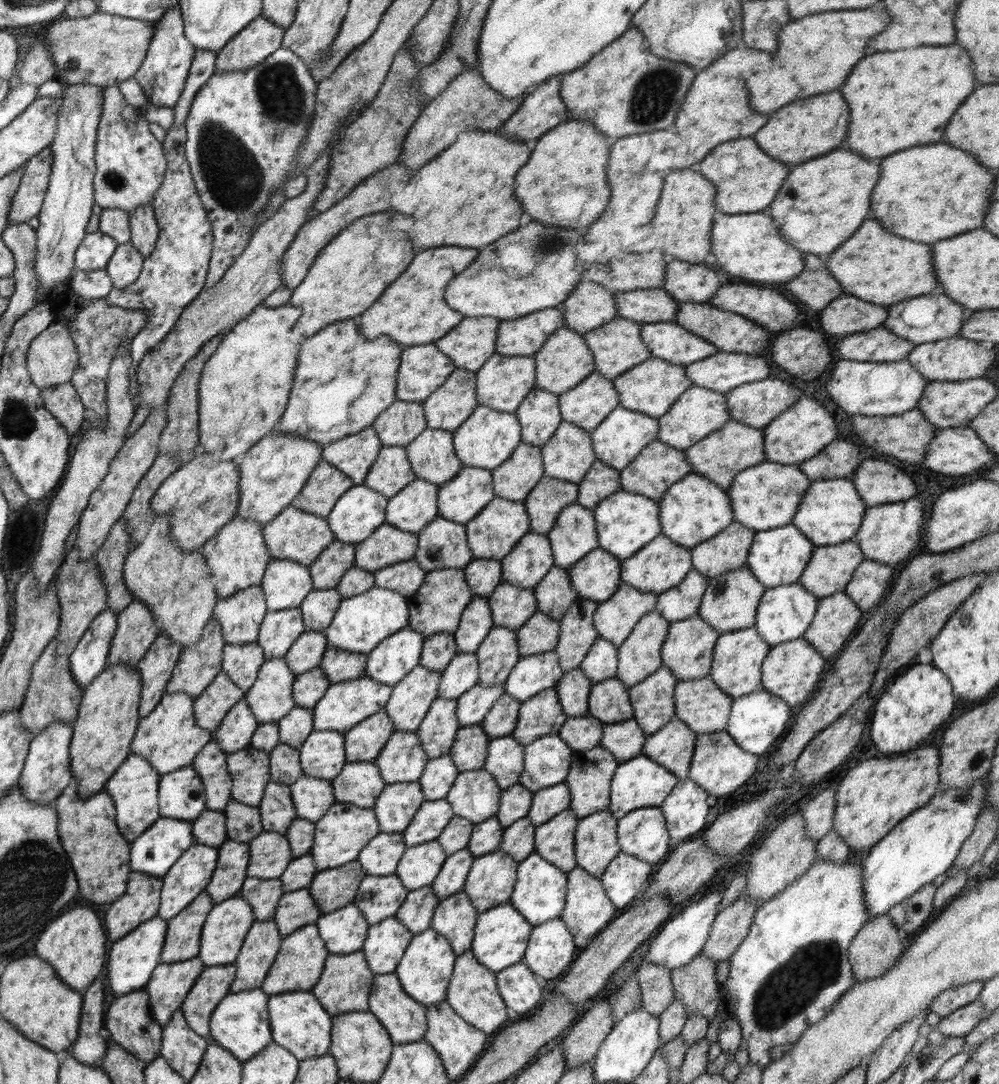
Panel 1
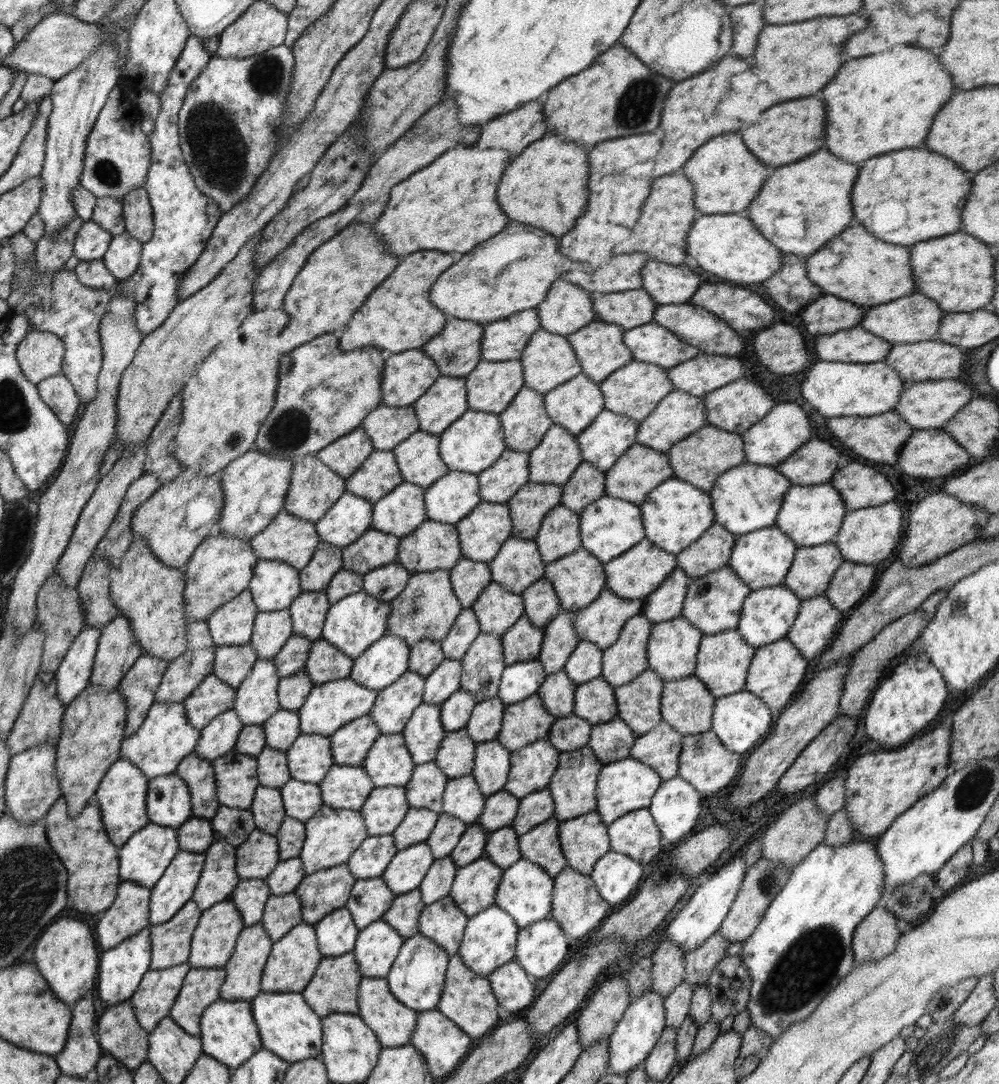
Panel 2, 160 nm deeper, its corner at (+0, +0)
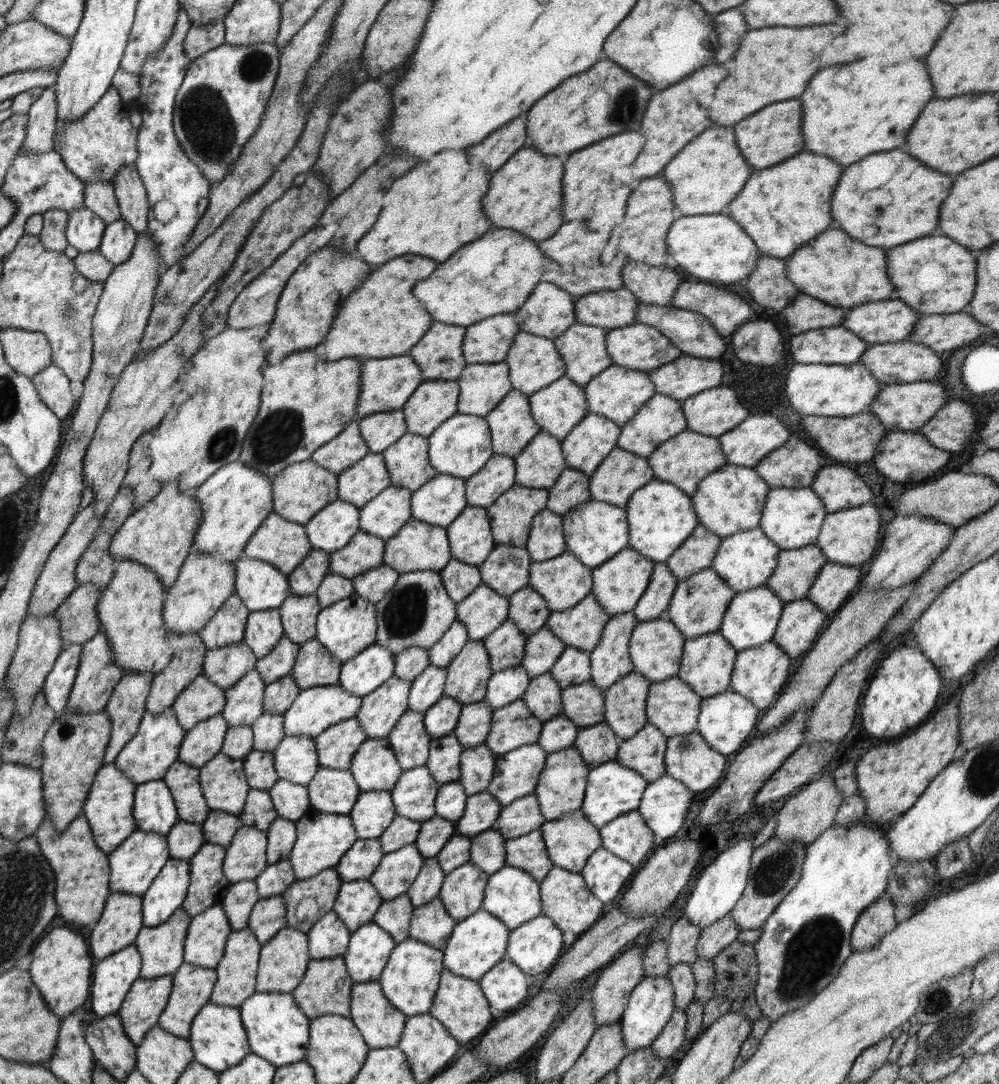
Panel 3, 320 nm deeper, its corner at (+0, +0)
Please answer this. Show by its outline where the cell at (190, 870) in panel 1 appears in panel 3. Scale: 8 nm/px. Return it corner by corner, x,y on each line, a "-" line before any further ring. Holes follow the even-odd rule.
170,857
142,897
143,926
166,922
181,906
191,881
189,859

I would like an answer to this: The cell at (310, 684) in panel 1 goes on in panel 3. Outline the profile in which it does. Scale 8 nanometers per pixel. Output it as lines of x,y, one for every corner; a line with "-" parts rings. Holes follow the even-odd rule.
290,674
271,682
264,689
263,710
270,714
283,714
300,694
301,688

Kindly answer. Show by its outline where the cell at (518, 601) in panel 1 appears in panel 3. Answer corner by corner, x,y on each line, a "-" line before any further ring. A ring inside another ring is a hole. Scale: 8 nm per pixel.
480,583
461,603
456,603
456,619
466,627
470,641
480,640
508,620
508,610
508,597
500,596
494,589

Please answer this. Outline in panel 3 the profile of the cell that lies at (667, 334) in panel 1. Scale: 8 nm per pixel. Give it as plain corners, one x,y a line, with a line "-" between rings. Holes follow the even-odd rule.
634,322
607,331
607,351
614,365
651,371
682,355
681,350
657,328

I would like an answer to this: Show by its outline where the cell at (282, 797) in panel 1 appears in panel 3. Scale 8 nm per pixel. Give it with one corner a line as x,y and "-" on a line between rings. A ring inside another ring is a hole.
251,788
244,808
238,814
244,825
266,832
277,812
272,804
269,791

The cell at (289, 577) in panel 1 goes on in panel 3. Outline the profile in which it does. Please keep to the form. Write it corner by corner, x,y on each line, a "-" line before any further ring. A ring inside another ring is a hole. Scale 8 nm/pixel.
245,556
235,560
235,593
243,600
250,611
278,609
287,596
291,595
287,575
263,560
250,559

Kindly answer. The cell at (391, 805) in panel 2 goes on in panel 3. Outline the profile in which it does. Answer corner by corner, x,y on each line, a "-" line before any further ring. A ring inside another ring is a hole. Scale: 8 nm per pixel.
360,791
349,815
359,839
378,838
397,816
391,791

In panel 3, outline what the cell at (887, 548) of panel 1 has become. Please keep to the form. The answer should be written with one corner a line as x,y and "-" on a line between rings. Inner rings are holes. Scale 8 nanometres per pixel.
871,502
856,508
828,513
814,544
822,549
828,562
859,567
876,554
883,535
880,534
881,525
880,509

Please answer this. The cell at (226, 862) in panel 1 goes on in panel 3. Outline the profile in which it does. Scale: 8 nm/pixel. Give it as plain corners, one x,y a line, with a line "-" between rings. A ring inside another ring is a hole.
205,842
189,859
191,881
181,907
190,916
220,904
228,894
231,882
223,873
225,856
226,847

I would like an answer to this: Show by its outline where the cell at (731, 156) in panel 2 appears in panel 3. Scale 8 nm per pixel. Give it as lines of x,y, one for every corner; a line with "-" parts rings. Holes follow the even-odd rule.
708,128
682,148
660,173
673,192
675,208
684,216
726,212
728,203
744,188
752,166
742,156
732,128

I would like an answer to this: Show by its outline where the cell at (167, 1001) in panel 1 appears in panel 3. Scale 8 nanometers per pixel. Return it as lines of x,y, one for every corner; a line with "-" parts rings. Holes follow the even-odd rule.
172,975
154,979
139,977
132,984
116,1013
124,1025
124,1033
134,1046
157,1024
172,992

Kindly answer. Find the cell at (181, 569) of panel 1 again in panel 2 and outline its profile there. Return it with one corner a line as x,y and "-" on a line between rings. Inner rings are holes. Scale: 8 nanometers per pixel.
135,539
130,549
124,554
118,568
111,567
108,573
108,581
110,581
110,598
112,604
116,608
120,608
120,615
128,617
128,621
132,623
131,631
139,642
142,649
142,655
151,654
162,660
172,660
180,656
187,650
187,634
186,627
188,617
186,617
185,600
183,597
185,587
184,568
170,568
162,564
152,553
152,549
148,547
148,543
144,539

